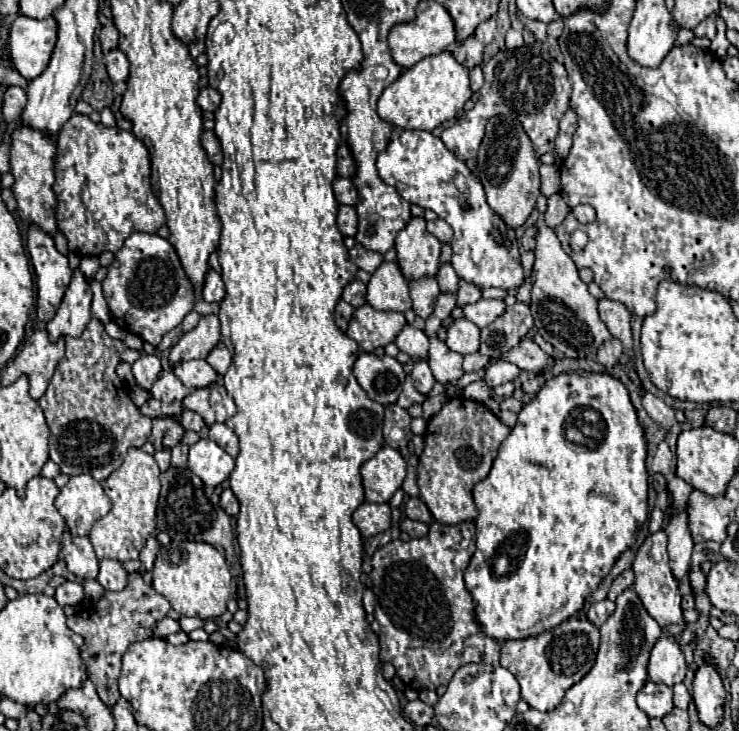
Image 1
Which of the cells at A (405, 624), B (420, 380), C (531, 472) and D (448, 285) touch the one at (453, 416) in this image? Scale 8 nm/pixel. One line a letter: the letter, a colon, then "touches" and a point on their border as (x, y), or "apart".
A: touches (453, 523)
B: apart
C: touches (486, 474)
D: apart

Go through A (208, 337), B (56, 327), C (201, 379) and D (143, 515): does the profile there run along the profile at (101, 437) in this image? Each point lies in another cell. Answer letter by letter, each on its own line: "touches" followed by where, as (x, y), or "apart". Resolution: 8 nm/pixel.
A: apart
B: touches (81, 333)
C: apart
D: touches (122, 461)

